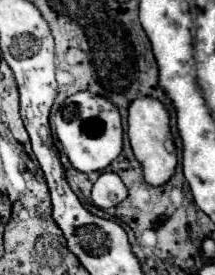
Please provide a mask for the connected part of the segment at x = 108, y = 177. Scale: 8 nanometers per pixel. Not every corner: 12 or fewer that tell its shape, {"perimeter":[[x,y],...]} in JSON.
{"perimeter":[[114,172],[98,176],[92,200],[98,208],[114,208],[128,188]]}

